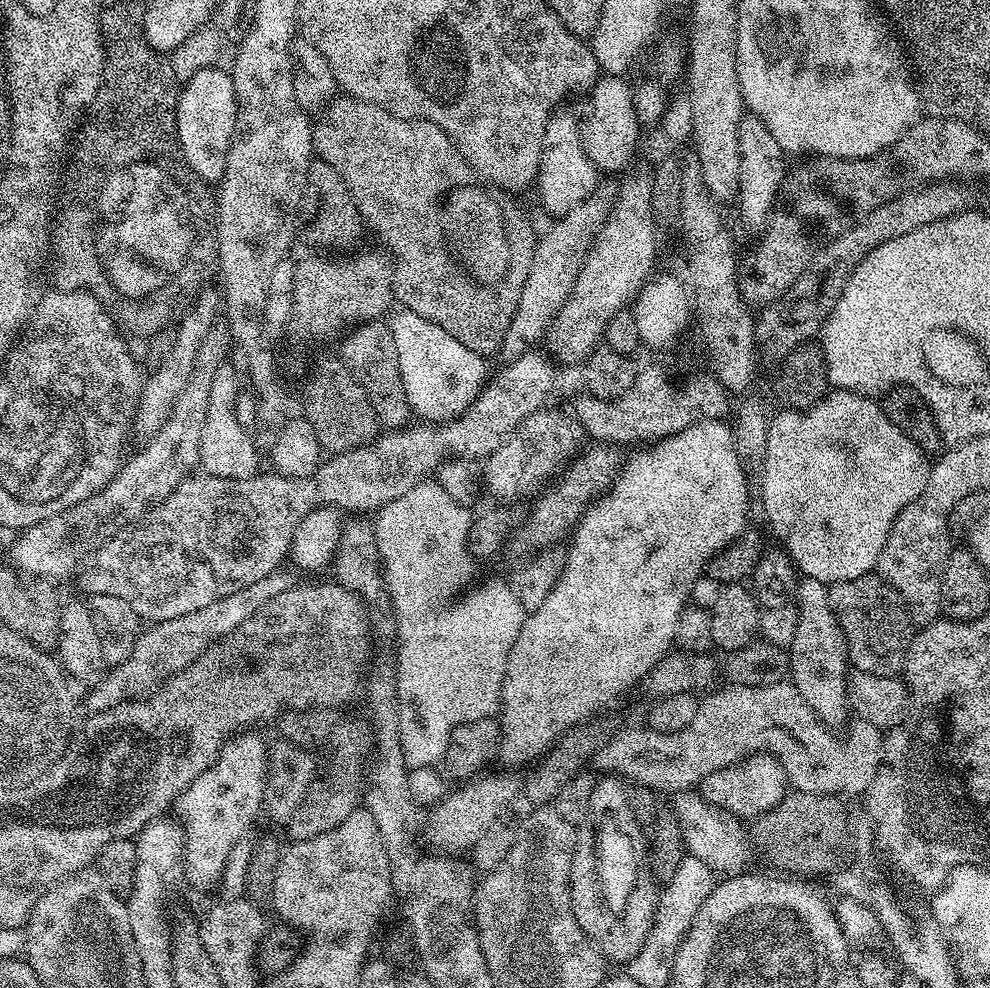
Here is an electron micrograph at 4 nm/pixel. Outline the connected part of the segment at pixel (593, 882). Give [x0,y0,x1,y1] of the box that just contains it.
[572,775,658,966]

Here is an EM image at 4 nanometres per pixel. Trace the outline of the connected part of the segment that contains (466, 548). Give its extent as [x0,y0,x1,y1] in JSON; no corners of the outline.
[374,482,526,770]

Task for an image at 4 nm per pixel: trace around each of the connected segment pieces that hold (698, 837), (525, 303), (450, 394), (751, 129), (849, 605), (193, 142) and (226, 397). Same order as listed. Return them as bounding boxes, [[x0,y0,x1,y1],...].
[[674,790,754,874],[499,194,610,361],[390,308,486,422],[738,114,786,230],[828,574,910,673],[175,66,238,182],[200,366,260,480]]

